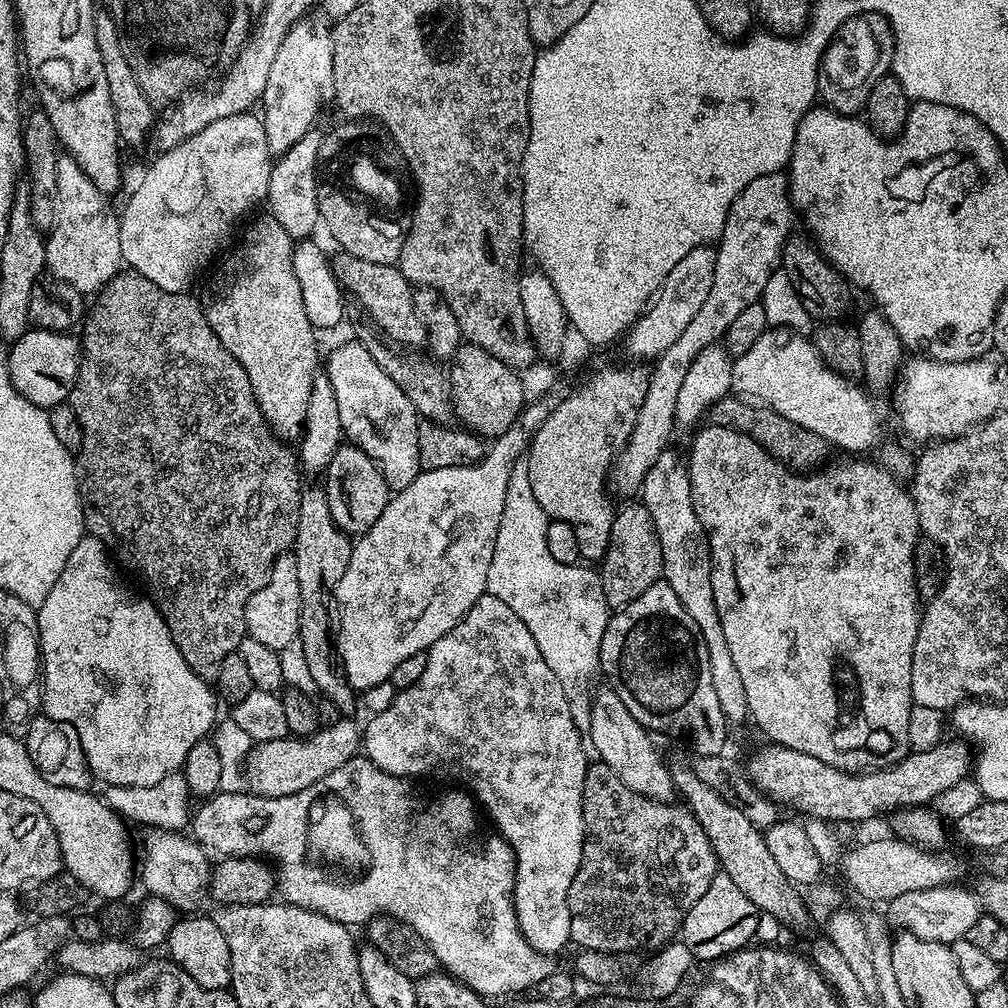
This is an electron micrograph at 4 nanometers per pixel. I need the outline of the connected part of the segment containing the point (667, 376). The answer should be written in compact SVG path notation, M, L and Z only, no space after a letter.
M783 171L754 178L754 182L750 182L734 198L724 230L718 237L714 282L710 282L710 294L706 294L702 310L694 314L694 319L690 321L690 326L686 326L686 330L682 330L678 342L656 357L651 365L646 398L638 410L634 430L612 465L610 488L617 497L635 497L650 466L658 454L665 451L667 444L664 443L671 438L676 428L674 406L678 402L678 389L682 387L682 378L686 378L690 362L694 362L696 355L709 344L717 343L730 322L734 322L734 318L738 318L746 306L759 301L770 274L781 259L784 241L793 231L792 216L794 205L790 199L788 178Z

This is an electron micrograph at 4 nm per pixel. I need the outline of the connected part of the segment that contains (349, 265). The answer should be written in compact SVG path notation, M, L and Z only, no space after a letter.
M343 250L337 251L337 253L337 256L331 257L336 281L351 299L353 296L368 311L370 319L376 320L375 327L389 341L395 342L397 345L407 346L412 350L423 349L428 342L428 331L412 301L413 285L408 283L408 279L402 275L399 267L396 264L366 262L362 258L354 258Z

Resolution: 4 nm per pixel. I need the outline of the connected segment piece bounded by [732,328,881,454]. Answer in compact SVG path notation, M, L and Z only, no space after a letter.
M772 328L764 332L746 354L735 357L732 366L732 386L739 395L751 398L761 404L767 404L782 418L790 418L790 422L798 422L798 426L806 426L814 434L828 440L829 445L845 448L848 454L864 454L867 448L875 449L880 436L880 416L872 405L859 383L840 376L826 366L826 362L816 352L811 339L807 335L792 331L791 328Z

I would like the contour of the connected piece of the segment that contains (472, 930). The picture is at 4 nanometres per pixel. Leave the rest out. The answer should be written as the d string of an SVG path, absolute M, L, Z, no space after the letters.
M357 754L350 758L349 761L342 763L342 766L338 766L336 770L332 773L326 774L322 777L320 781L314 782L313 785L308 786L304 790L298 790L294 794L286 794L285 797L264 797L258 796L249 790L241 790L238 792L223 792L219 791L215 796L207 797L203 801L204 804L200 809L198 807L191 813L191 823L190 832L194 837L197 844L201 848L207 850L209 853L215 854L215 852L221 852L219 855L221 857L227 858L229 856L254 856L257 858L267 858L269 861L274 862L274 871L276 874L276 883L278 885L278 892L287 903L296 904L299 908L310 908L313 912L321 912L326 918L338 921L339 924L347 924L349 926L355 926L355 924L361 924L361 926L367 925L369 921L374 920L378 916L389 916L396 920L400 920L404 924L408 924L421 936L424 942L428 945L428 949L436 955L439 963L443 966L443 969L450 973L453 977L459 978L468 988L472 989L478 995L483 998L491 998L490 996L504 996L507 992L524 992L531 989L538 982L542 981L542 978L546 977L551 972L558 968L557 962L552 960L553 957L547 952L535 952L528 942L524 940L523 934L520 932L520 927L518 926L518 920L516 918L516 904L512 900L512 891L516 888L516 855L512 853L512 847L508 844L507 840L499 834L493 834L493 836L483 836L480 833L480 820L476 817L476 812L478 813L478 805L471 795L464 790L456 790L460 792L440 792L437 796L432 796L429 800L419 800L418 797L412 793L412 788L407 779L390 774L386 770L382 770L378 766L374 766L374 762L370 762L368 757L363 754Z

